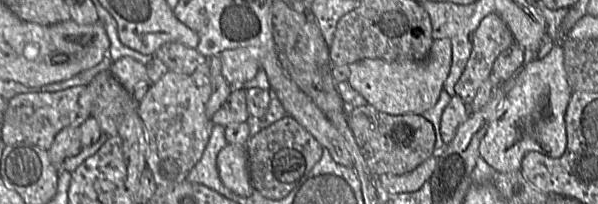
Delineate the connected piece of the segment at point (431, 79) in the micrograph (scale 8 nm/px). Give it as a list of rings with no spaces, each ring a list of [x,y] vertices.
[[[449,38],[433,41],[430,53],[423,61],[389,62],[382,59],[362,59],[350,65],[348,82],[368,104],[392,115],[422,114],[433,107],[444,90],[452,63],[452,43]]]

